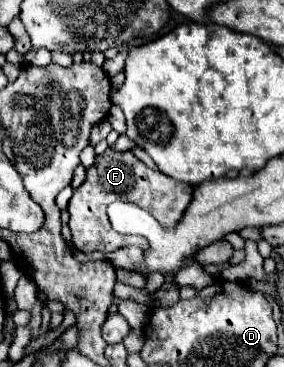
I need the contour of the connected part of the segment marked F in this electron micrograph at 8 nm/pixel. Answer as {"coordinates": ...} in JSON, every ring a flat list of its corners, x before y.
{"coordinates":[[107,149,103,155,97,157,95,167,87,169,87,179,81,187,75,189,71,201,69,201,69,229,73,233,73,243,77,249,83,253,91,251,103,251,111,253,121,247,137,245,141,249,147,249,149,243,145,237,129,237,129,235,119,235,113,231,109,219,107,219,107,205,113,201,129,201,135,203,137,207,143,207,145,211,153,213,157,221,169,229,175,227,189,203,193,199,193,187,183,185,179,181,171,181,171,177,163,177,163,173,149,169,145,163,141,163,137,157,133,157,131,151,117,153,113,149]]}

